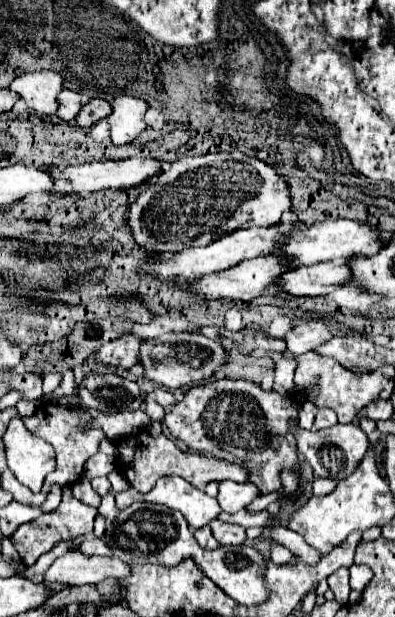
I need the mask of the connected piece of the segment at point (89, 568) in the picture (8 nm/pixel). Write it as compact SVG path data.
M78 550L60 556L46 572L48 582L68 582L72 586L96 584L104 578L122 578L130 574L130 568L118 558L84 556Z

